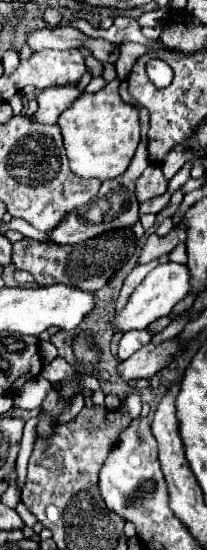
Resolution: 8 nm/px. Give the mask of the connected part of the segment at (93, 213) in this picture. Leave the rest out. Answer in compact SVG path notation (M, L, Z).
M122 81L119 86L119 94L122 100L134 107L139 112L140 125L141 125L141 142L139 142L139 148L131 160L131 166L125 170L123 176L115 178L115 180L107 180L101 184L101 190L97 192L97 198L89 200L85 206L79 206L77 210L71 210L67 216L65 216L65 222L61 222L61 226L57 226L57 230L51 230L49 232L49 240L55 242L55 244L77 244L77 242L83 242L83 240L89 240L105 230L113 230L113 228L123 228L123 226L133 226L139 218L139 202L135 198L135 182L137 178L143 174L143 170L151 164L149 162L148 154L148 130L149 130L149 111L142 104L137 102L128 92L128 82Z

